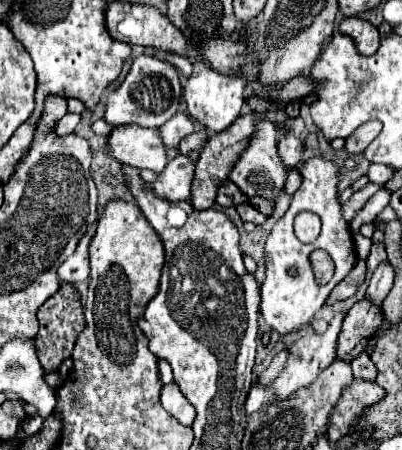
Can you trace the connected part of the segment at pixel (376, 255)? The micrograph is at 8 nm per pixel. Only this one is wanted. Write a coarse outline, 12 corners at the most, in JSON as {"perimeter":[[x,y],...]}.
{"perimeter":[[374,242],[366,258],[368,270],[374,272],[386,262],[386,250],[382,242]]}

